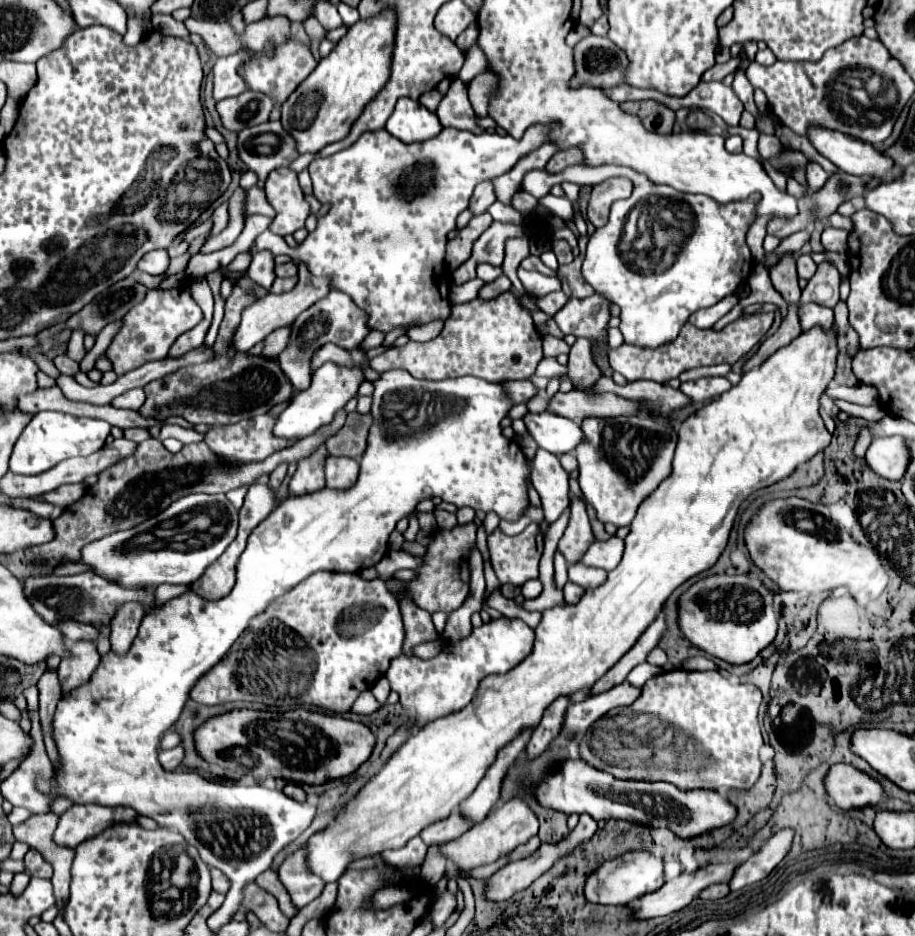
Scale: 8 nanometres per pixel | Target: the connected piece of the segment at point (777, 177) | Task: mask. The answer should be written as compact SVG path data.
M767 160L764 161L763 163L764 169L766 170L767 174L769 177L772 179L774 184L781 190L786 190L786 184L787 184L787 179L786 177L780 173L779 171L776 171L770 163L768 163Z

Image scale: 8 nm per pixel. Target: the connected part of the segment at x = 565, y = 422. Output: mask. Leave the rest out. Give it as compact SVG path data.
M526 413L522 417L528 433L532 435L532 439L538 443L538 447L554 453L554 455L562 455L562 453L570 453L584 437L582 437L582 429L576 421L570 421L566 417L554 415L554 413Z

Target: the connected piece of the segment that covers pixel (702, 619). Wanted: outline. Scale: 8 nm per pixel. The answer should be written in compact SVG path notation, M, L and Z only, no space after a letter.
M708 575L702 577L700 581L696 581L692 587L688 587L680 599L678 599L678 627L684 635L684 639L688 639L694 647L726 661L726 663L748 663L752 661L764 647L768 647L774 637L776 637L776 629L778 629L778 613L772 607L772 595L770 591L764 587L764 583L760 579L750 579L748 575Z

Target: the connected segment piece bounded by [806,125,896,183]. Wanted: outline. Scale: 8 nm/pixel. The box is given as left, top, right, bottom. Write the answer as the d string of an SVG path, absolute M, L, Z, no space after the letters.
M810 125L806 135L812 147L822 157L832 161L840 171L852 175L868 175L884 183L896 179L896 175L892 173L894 165L890 163L890 159L880 155L880 151L876 151L870 143L862 143L854 137L842 135L834 129L826 129L822 125Z

